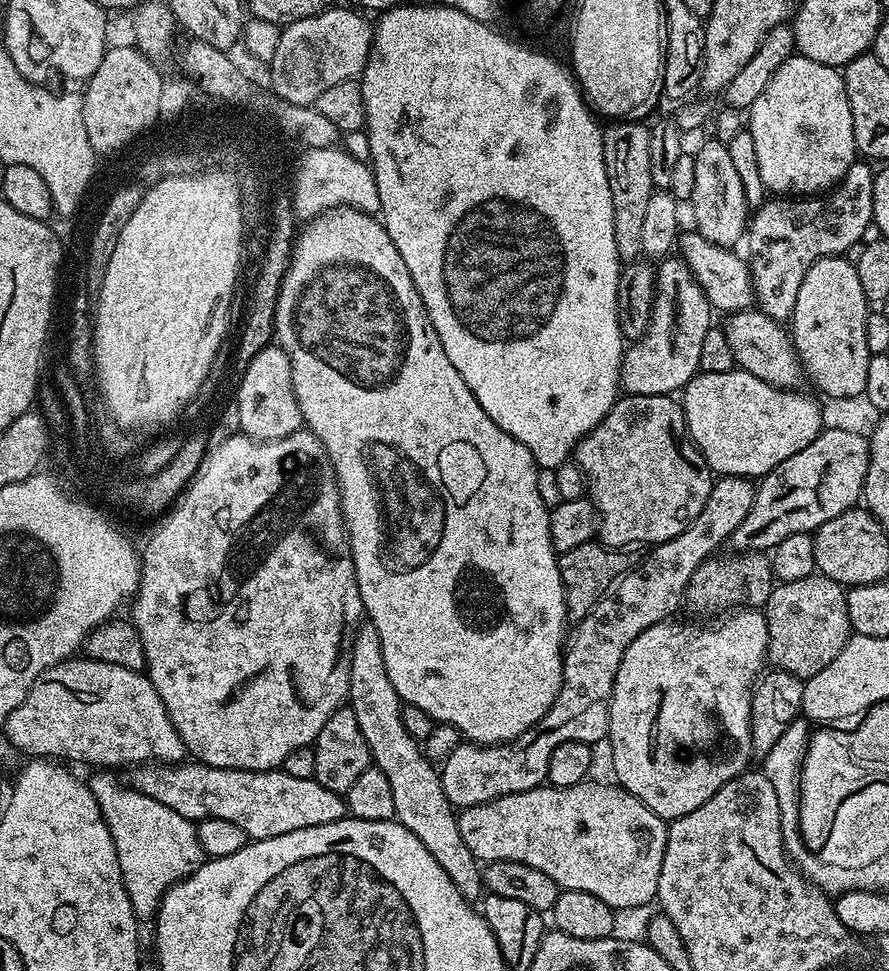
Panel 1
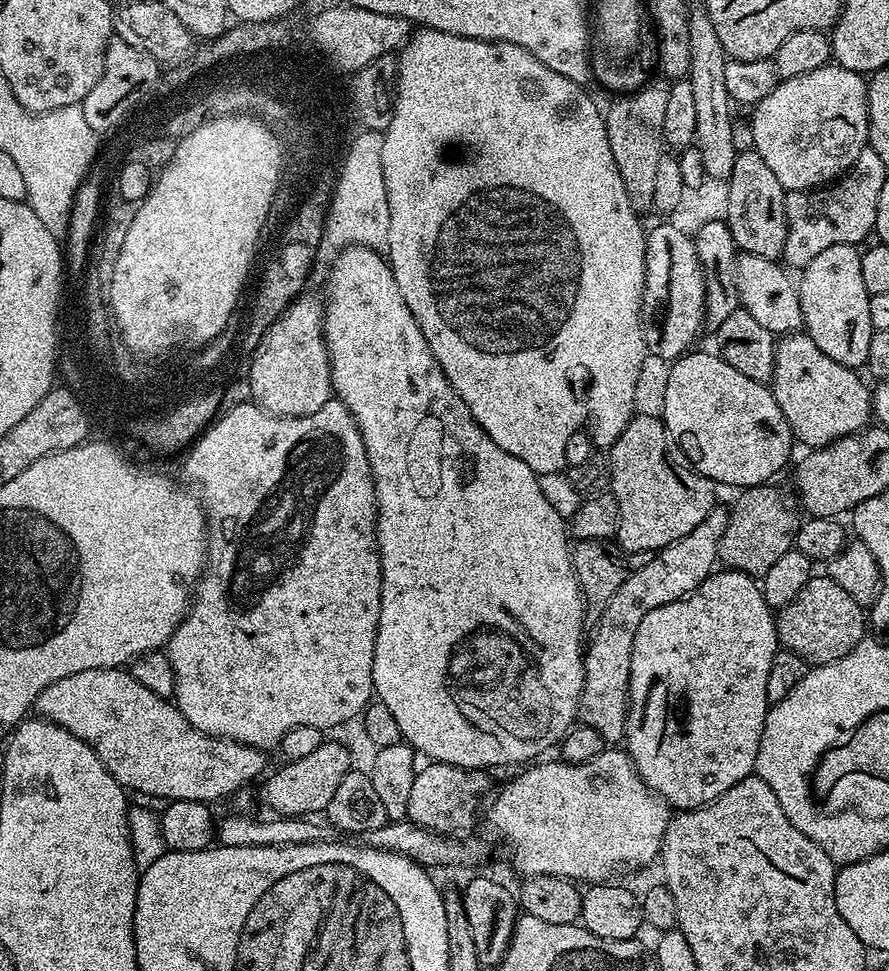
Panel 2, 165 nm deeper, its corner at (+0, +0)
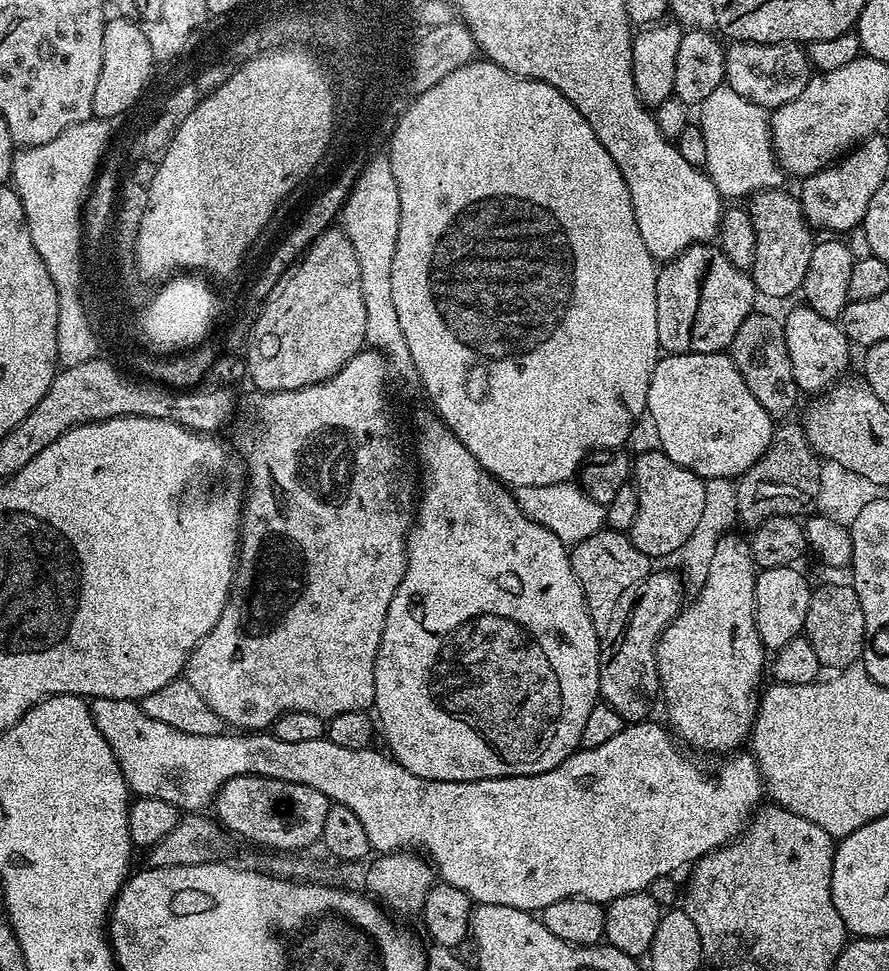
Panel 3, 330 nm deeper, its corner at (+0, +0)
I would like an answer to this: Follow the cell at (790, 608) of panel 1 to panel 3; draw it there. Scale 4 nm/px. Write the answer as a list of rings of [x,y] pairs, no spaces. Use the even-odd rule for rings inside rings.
[[[851,583],[824,584],[817,587],[810,598],[810,610],[806,610],[806,622],[803,635],[807,636],[810,646],[818,653],[818,662],[828,670],[843,670],[851,668],[865,655],[866,637],[864,634],[864,615],[862,602],[858,602],[858,594],[853,590]]]

